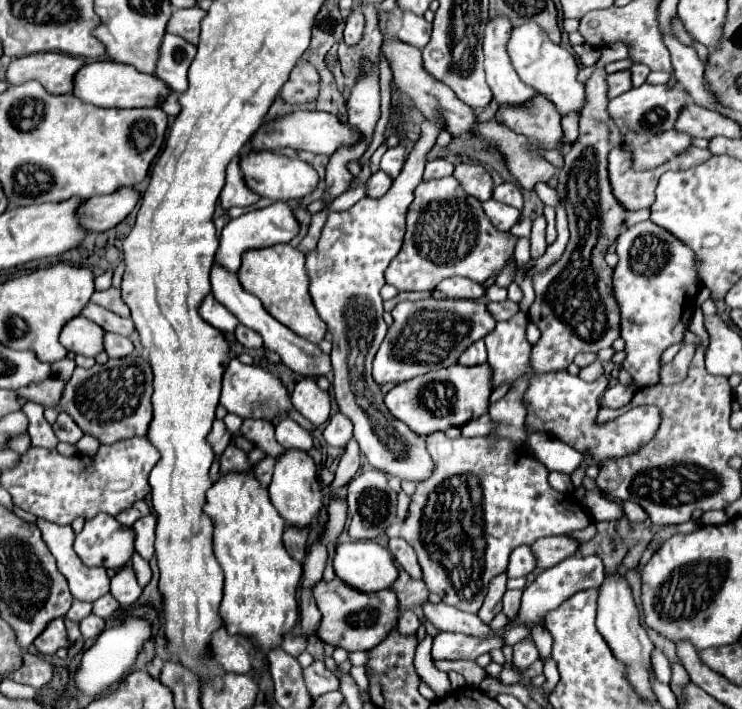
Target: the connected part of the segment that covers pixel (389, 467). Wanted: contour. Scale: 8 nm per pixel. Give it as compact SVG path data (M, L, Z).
M424 121L422 123L422 135L420 141L414 145L414 151L408 155L406 165L402 169L402 173L394 179L394 185L390 187L390 191L378 199L370 199L364 197L360 199L354 207L340 211L340 213L330 213L326 219L326 225L322 227L322 235L320 241L316 245L316 249L306 253L306 271L310 277L310 295L314 301L314 307L318 309L320 317L326 321L328 331L334 335L332 341L332 367L334 367L334 393L336 393L336 401L340 411L354 423L354 439L360 445L360 451L364 453L364 457L368 459L368 463L390 475L390 477L398 477L400 481L412 481L412 483L420 483L424 479L428 479L434 471L434 461L428 455L426 449L426 441L424 437L412 433L402 421L396 421L386 405L384 405L384 395L380 393L378 383L372 377L372 361L374 355L380 347L380 343L386 337L386 323L382 319L382 297L380 297L380 289L386 283L384 281L384 271L390 265L390 261L398 255L400 247L402 247L402 239L404 239L404 221L406 221L406 209L414 199L414 187L420 183L422 173L424 173L424 165L426 165L426 153L434 147L436 143L436 135L442 131L444 127L436 121Z

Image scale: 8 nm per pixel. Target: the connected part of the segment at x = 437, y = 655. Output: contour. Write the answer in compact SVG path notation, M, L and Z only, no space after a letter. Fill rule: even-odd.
M438 633L432 643L432 659L470 659L474 661L482 653L488 653L492 649L502 649L504 641L500 639L500 645L492 645L492 641L476 641L476 637L464 637L460 633Z

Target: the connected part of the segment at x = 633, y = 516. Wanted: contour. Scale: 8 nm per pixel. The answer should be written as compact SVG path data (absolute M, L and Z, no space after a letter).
M617 501L624 507L626 518L633 523L644 522L648 518L648 514L640 505L633 501Z

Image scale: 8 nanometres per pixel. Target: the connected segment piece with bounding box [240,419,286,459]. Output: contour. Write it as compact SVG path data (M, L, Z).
M244 419L240 433L242 433L246 439L254 441L256 447L264 449L264 451L266 451L270 457L274 457L274 459L280 457L280 455L286 451L286 449L280 447L278 441L274 439L274 425L272 425L272 421L266 421L266 419Z

